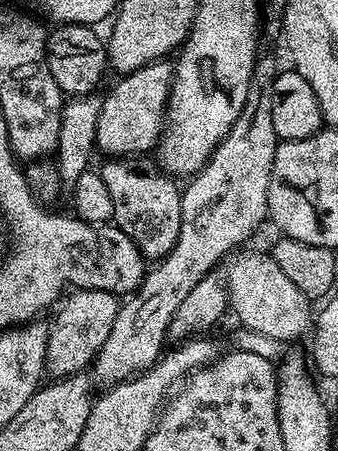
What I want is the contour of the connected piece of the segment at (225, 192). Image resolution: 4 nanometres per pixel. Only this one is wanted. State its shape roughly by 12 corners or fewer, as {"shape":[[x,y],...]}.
{"shape":[[280,66],[182,189],[180,239],[92,365],[102,387],[154,368],[172,315],[268,217]]}

